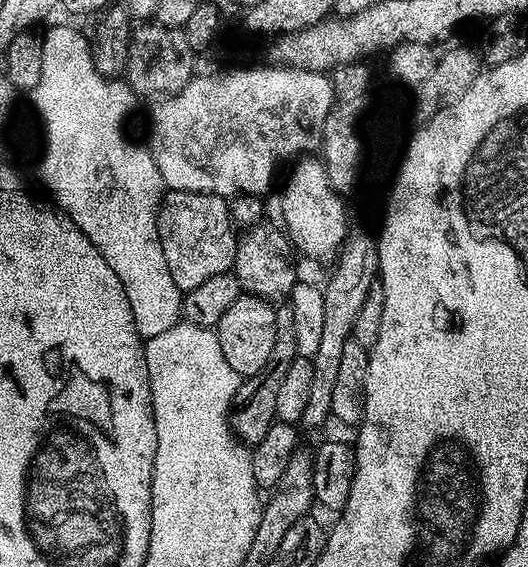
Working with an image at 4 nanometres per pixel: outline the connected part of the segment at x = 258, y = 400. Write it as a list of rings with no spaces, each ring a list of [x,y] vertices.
[[[284,306],[276,313],[276,337],[274,350],[270,350],[270,362],[256,376],[249,376],[241,383],[232,400],[230,409],[230,423],[232,431],[245,445],[254,446],[262,442],[266,430],[276,420],[278,406],[278,390],[282,386],[282,378],[286,378],[286,370],[290,370],[290,362],[297,358],[298,342],[294,340],[294,310],[291,306]]]

